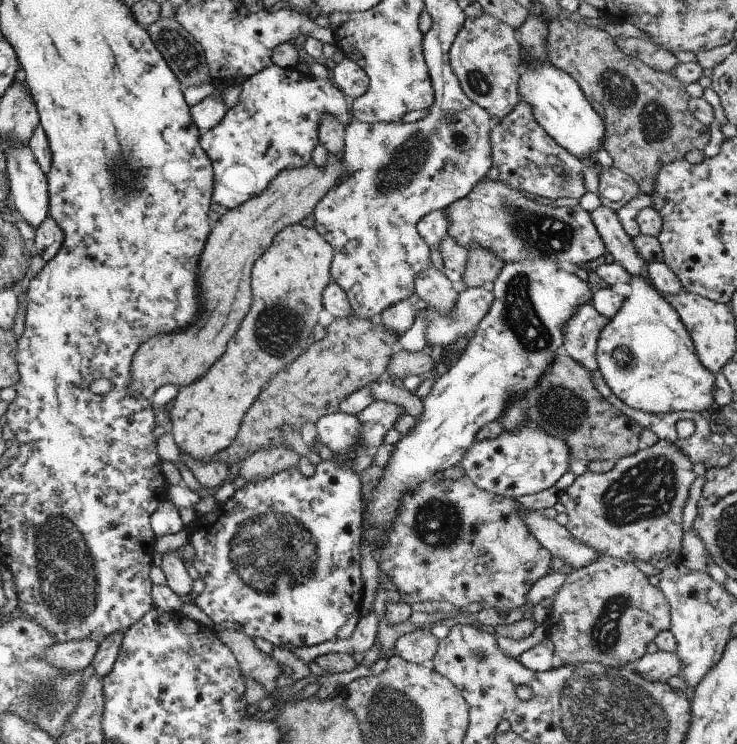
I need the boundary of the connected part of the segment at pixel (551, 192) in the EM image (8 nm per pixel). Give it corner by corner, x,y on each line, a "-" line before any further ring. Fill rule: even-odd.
521,102
492,130
491,160
493,168
498,170
499,180
509,188
522,190
540,198
556,200
557,198
578,198
587,193
583,182
584,159
578,159
574,154
559,146
536,122
531,107

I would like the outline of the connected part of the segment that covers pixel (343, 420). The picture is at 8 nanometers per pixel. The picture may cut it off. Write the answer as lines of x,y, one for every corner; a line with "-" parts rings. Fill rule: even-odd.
341,411
323,415
316,423
316,432
320,441
332,453
348,453
357,447
361,432
356,415

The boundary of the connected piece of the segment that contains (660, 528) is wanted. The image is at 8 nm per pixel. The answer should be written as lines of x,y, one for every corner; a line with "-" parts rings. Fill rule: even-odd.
659,440
651,448
644,448
644,450
638,450
634,455
622,458
616,461
616,465
612,470
606,474
594,474
590,471
586,471
582,476
578,476
574,483
566,490
559,492
559,502
564,505
565,513
568,515
568,524
565,528
570,532
570,535
579,541
582,545
590,546
594,548
594,551
598,554
607,555
608,557
615,557
624,561
629,561
636,564
638,561
649,563
652,568
656,568
662,571
671,565
681,565
683,557
683,509
687,498
689,498
689,489
691,484
697,479
697,475
694,473
693,463
688,459
682,450
672,444
672,442
666,440

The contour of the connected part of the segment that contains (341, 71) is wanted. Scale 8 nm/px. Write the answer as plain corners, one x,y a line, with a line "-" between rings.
339,56
330,65
329,70
332,84
346,96
358,99
368,91
368,76
355,61

